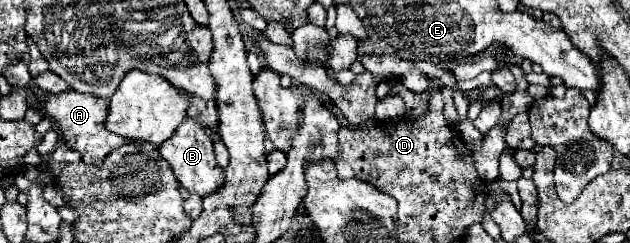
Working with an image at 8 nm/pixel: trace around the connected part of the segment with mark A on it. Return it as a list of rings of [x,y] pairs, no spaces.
[[[66,91],[58,95],[46,93],[44,99],[40,101],[40,111],[58,125],[62,141],[70,149],[78,151],[86,163],[102,163],[102,157],[106,157],[106,153],[118,149],[122,143],[128,143],[128,139],[118,137],[104,129],[102,117],[106,117],[106,101],[100,97],[78,91]]]

